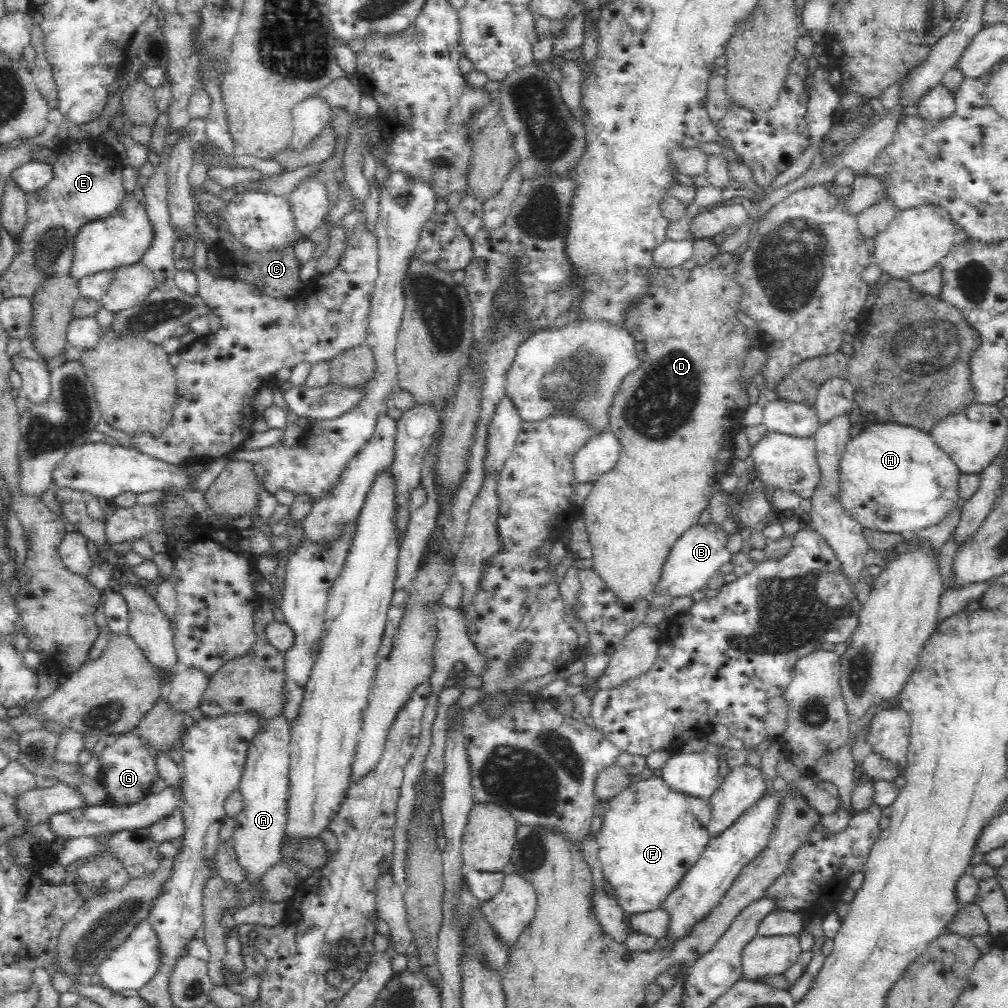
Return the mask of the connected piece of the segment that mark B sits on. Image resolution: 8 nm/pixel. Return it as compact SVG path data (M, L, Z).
M712 523L704 524L704 527L699 524L690 527L672 544L658 585L655 586L654 596L668 594L674 599L691 596L694 592L702 590L704 585L718 574L722 565L731 562L733 554L727 550L726 543L732 539L719 526Z

